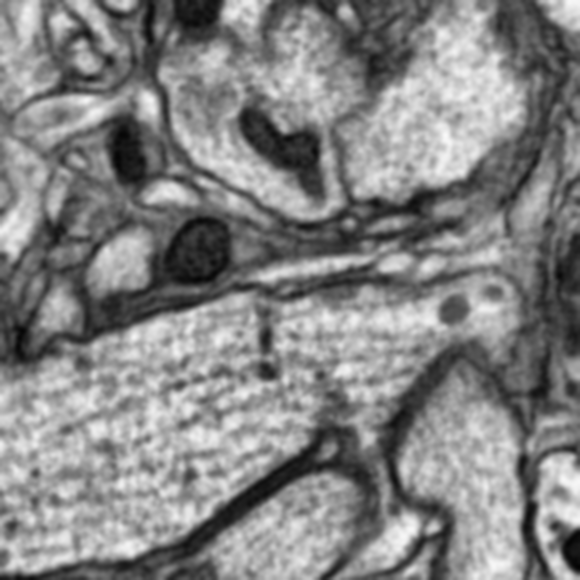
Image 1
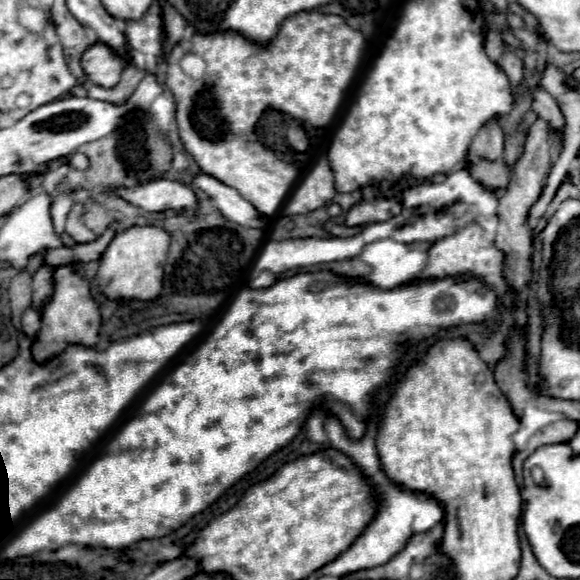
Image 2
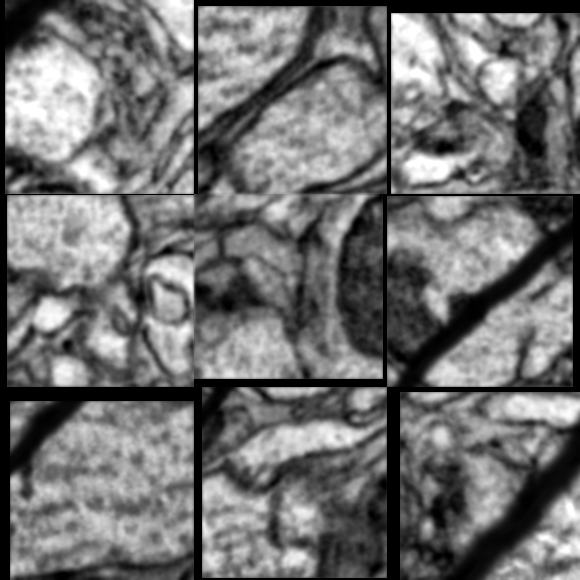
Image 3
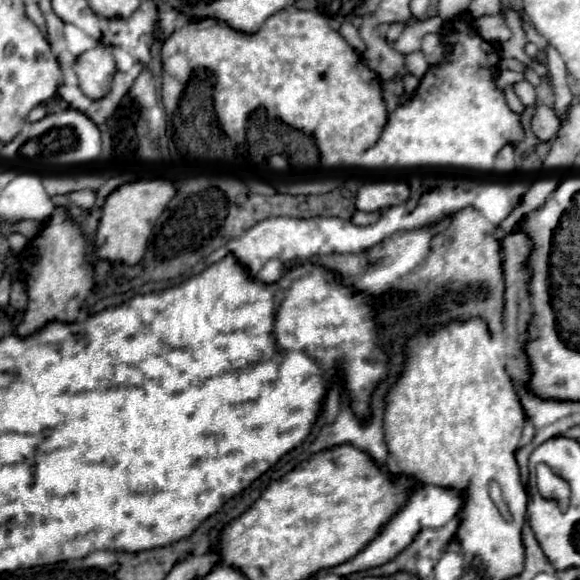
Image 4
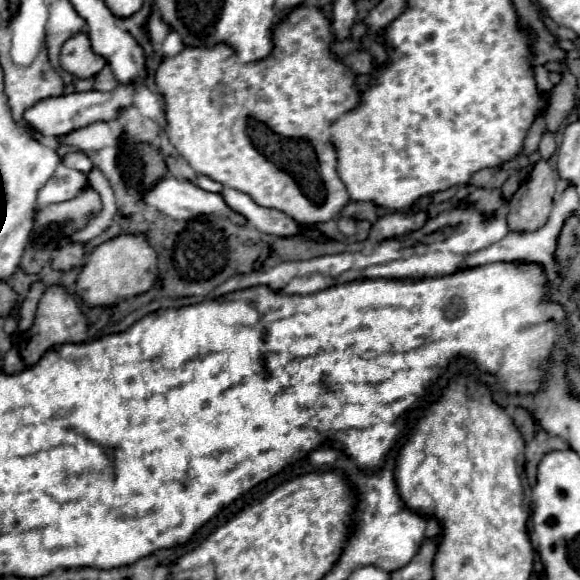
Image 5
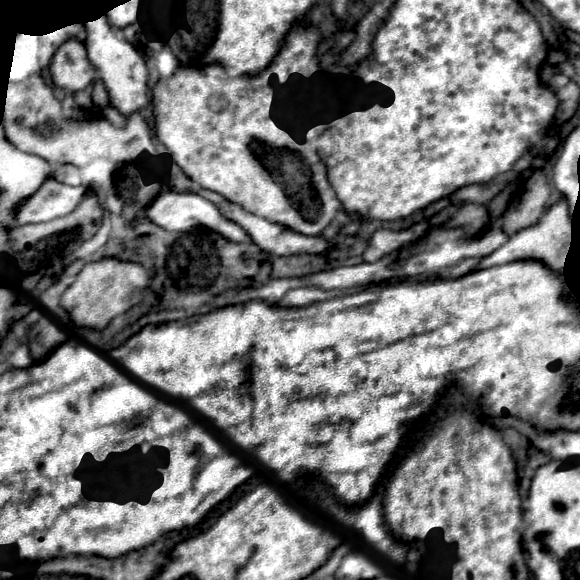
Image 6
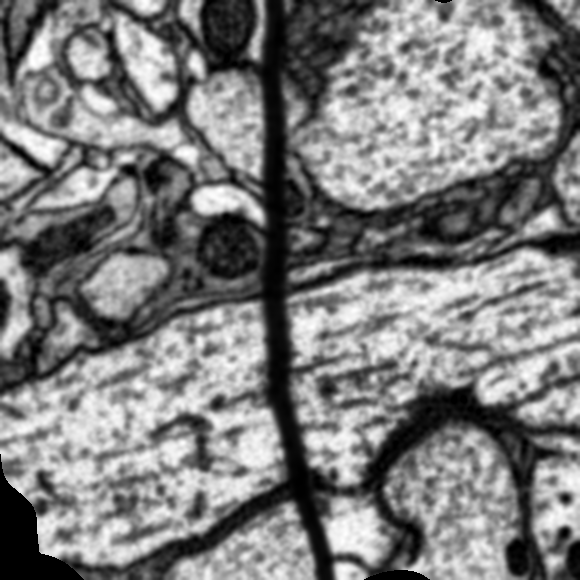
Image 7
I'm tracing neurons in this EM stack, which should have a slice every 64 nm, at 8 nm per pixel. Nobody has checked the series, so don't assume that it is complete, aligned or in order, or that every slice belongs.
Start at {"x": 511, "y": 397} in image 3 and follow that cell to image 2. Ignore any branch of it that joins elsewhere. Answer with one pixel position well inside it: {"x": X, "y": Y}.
{"x": 162, "y": 195}

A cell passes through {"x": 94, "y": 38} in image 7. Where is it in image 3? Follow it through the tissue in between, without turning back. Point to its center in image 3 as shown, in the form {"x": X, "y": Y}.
{"x": 501, "y": 82}

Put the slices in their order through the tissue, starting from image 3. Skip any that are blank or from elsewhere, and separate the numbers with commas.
3, 4, 2, 1, 5, 6, 7

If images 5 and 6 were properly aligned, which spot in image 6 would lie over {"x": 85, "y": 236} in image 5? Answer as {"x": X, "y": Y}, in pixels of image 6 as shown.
{"x": 74, "y": 252}

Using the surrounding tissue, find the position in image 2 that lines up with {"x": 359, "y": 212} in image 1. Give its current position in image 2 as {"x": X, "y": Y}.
{"x": 343, "y": 200}

